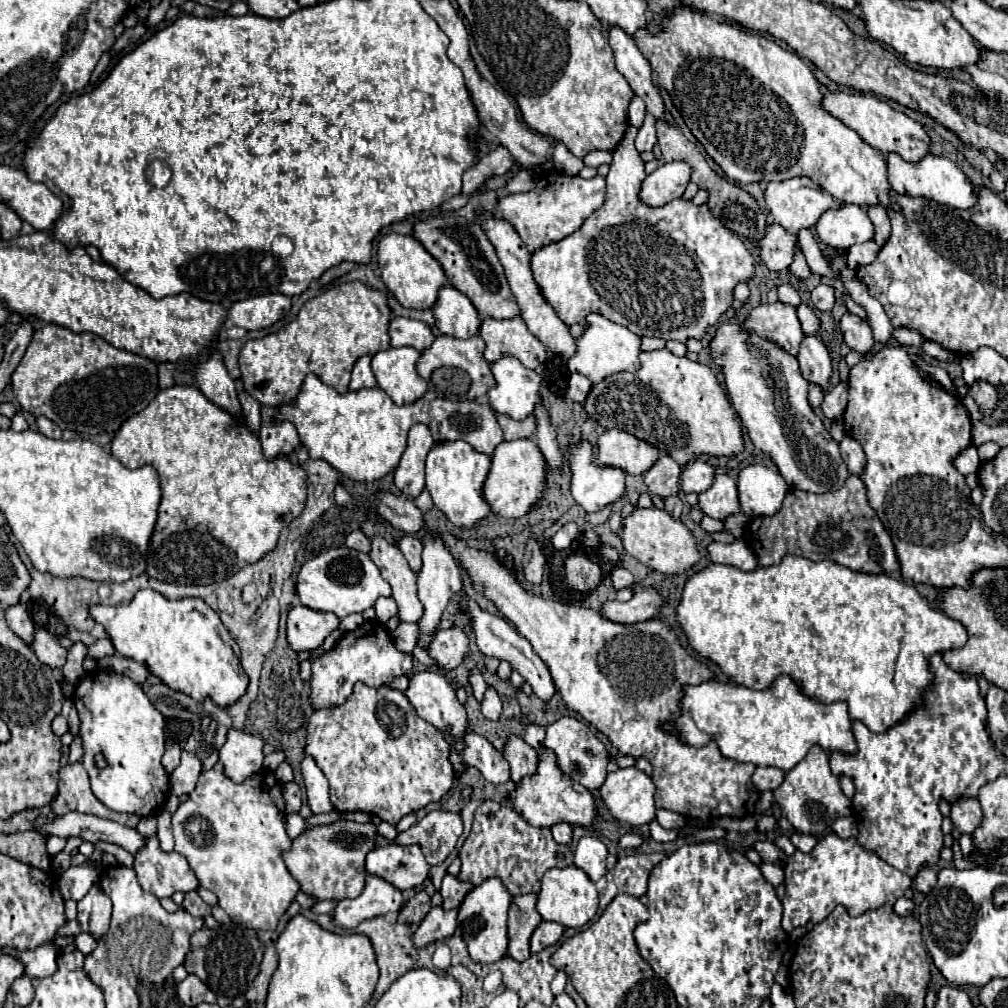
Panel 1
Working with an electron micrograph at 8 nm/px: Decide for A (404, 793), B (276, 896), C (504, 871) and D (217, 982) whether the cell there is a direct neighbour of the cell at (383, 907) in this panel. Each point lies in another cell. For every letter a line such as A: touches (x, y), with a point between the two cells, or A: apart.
A: apart
B: apart
C: apart
D: apart

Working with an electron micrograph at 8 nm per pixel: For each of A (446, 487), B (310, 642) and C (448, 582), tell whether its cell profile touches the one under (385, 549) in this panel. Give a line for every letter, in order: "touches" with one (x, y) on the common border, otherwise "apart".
A: apart
B: apart
C: touches (419, 599)

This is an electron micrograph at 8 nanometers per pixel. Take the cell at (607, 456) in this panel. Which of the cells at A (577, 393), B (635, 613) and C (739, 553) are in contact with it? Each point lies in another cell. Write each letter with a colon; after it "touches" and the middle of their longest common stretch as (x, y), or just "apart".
A: apart
B: apart
C: apart

